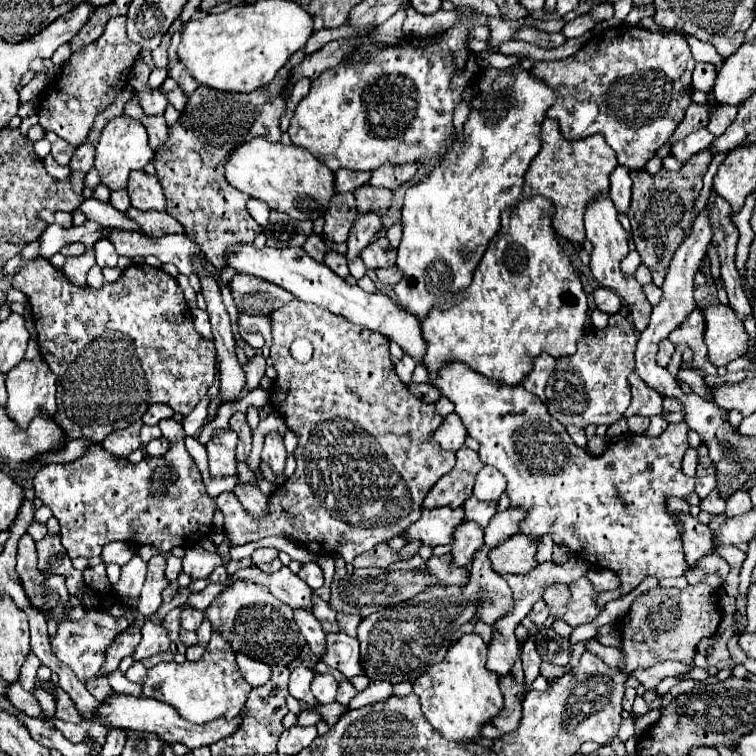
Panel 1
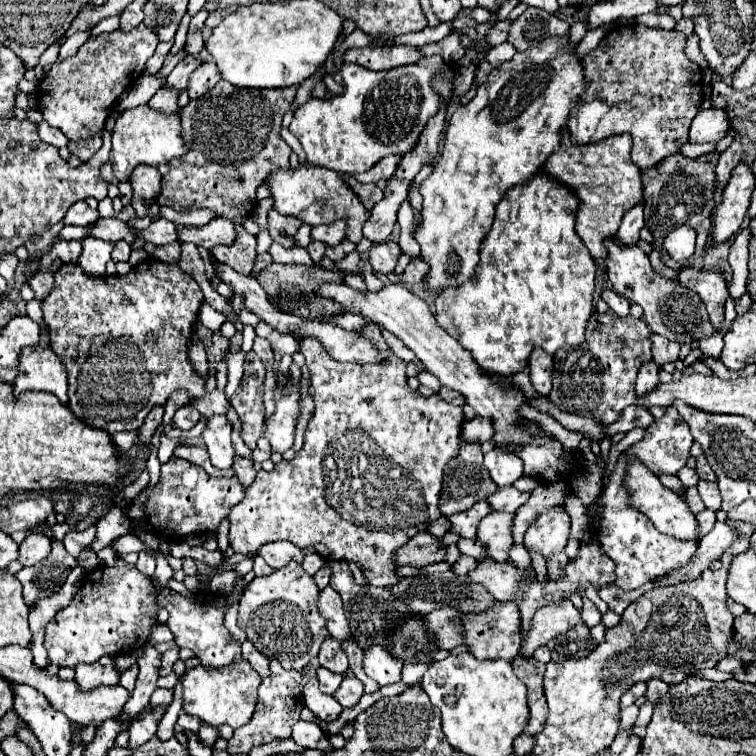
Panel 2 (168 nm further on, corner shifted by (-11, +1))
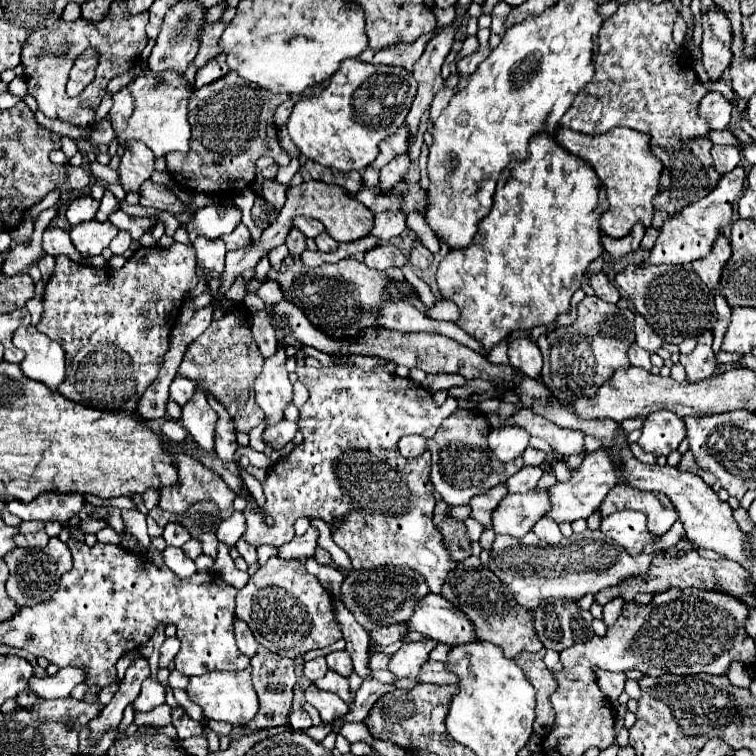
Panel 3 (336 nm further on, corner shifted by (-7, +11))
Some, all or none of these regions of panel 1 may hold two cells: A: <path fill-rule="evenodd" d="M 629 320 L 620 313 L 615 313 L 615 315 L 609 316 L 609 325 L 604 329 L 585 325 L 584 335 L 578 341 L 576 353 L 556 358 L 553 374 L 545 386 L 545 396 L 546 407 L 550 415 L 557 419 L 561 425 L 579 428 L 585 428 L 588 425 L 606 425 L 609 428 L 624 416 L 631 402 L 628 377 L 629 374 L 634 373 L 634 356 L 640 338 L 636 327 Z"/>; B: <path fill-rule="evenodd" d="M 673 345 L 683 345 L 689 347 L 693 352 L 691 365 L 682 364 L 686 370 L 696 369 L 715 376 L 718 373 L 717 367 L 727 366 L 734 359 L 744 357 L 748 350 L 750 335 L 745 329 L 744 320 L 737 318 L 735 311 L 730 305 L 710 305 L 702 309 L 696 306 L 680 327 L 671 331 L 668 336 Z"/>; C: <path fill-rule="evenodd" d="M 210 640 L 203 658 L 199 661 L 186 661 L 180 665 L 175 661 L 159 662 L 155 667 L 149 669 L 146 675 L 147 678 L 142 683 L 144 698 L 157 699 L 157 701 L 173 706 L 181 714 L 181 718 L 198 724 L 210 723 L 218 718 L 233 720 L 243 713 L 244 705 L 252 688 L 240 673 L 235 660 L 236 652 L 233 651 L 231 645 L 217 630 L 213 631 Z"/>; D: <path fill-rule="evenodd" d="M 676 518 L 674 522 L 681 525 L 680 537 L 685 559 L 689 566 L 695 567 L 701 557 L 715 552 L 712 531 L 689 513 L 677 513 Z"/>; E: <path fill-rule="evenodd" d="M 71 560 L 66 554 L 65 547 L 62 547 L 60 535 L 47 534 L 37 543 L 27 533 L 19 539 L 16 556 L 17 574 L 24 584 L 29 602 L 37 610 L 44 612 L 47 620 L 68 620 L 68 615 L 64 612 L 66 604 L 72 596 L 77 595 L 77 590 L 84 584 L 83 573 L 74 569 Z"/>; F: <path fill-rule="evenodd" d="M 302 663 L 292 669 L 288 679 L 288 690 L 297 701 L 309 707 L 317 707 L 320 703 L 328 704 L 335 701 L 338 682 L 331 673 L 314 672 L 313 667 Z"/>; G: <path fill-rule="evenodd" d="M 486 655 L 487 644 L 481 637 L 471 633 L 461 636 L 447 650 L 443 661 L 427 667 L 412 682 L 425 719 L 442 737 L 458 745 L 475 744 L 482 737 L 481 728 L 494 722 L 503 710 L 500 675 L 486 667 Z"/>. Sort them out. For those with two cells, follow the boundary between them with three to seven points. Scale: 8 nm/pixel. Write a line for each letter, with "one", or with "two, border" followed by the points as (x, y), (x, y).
A: one
B: two, border (703, 309), (702, 312), (705, 320), (704, 343), (707, 347), (707, 357), (715, 368)
C: one
D: one
E: two, border (36, 543), (36, 568), (46, 576), (61, 576), (64, 579), (66, 589), (72, 595)
F: two, border (314, 672), (309, 683), (309, 690), (319, 703)
G: one

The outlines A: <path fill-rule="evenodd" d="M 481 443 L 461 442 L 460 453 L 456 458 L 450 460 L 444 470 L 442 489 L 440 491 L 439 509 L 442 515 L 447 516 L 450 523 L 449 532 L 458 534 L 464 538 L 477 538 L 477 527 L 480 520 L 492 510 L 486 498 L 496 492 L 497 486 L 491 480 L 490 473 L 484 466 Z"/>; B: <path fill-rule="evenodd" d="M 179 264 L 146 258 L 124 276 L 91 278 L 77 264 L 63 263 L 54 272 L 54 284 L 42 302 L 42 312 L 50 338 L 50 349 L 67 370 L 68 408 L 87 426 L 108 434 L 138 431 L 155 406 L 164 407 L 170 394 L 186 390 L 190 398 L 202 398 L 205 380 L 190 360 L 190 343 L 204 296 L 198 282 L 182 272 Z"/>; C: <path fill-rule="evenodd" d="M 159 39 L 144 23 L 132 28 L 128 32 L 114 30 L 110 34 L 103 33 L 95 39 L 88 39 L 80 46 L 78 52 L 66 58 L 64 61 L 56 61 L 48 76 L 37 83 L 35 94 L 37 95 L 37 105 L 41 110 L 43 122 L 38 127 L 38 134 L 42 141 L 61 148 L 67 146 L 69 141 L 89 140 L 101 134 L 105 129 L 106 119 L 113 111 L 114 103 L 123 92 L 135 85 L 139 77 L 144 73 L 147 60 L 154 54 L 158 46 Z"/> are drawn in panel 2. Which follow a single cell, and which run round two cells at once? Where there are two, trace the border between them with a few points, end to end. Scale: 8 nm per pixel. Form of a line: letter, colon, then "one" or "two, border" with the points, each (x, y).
A: two, border (485, 499), (478, 500), (464, 511), (451, 513), (447, 517)
B: one
C: two, border (44, 121), (57, 127), (69, 140)

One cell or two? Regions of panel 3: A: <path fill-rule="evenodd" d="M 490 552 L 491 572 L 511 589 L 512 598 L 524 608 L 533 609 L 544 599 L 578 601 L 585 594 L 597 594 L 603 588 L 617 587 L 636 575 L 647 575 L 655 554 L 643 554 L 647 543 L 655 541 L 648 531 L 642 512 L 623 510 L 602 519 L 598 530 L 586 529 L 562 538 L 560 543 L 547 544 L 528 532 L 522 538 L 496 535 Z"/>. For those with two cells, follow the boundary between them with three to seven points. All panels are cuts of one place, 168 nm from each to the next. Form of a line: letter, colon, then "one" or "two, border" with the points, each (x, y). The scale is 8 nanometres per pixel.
A: two, border (599, 530), (614, 539), (631, 555), (642, 553)

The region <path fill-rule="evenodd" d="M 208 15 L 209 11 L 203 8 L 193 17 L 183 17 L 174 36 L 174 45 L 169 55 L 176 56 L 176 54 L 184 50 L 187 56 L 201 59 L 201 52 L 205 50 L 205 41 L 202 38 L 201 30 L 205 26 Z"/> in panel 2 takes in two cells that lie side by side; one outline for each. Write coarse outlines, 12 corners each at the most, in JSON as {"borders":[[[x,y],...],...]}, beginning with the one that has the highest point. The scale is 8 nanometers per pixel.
{"borders":[[[209,11],[191,17],[185,54],[201,59],[205,41],[201,30]],[[185,16],[174,36],[169,55],[176,56],[185,48],[191,17]]]}

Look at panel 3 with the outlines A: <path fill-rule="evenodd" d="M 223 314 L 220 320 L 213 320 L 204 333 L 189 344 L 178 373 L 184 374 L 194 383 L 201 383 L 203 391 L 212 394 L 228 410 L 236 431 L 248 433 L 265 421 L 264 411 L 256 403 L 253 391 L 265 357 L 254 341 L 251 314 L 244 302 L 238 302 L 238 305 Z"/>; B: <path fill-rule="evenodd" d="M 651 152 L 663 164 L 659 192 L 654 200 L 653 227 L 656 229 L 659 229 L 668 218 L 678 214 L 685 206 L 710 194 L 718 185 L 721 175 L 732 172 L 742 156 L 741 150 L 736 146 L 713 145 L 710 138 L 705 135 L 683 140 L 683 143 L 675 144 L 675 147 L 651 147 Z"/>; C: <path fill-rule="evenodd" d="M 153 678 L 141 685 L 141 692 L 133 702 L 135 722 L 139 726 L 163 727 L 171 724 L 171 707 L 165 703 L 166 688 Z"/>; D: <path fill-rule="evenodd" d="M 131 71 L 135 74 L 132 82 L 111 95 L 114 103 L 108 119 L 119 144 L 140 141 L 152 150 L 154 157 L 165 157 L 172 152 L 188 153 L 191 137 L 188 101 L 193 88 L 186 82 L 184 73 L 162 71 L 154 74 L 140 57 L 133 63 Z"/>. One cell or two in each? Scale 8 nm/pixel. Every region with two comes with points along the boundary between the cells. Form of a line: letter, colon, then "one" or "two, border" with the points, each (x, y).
A: one
B: two, border (713, 145), (710, 149), (713, 167), (721, 174)
C: two, border (164, 703), (156, 705), (147, 712), (138, 712), (136, 714)
D: one

